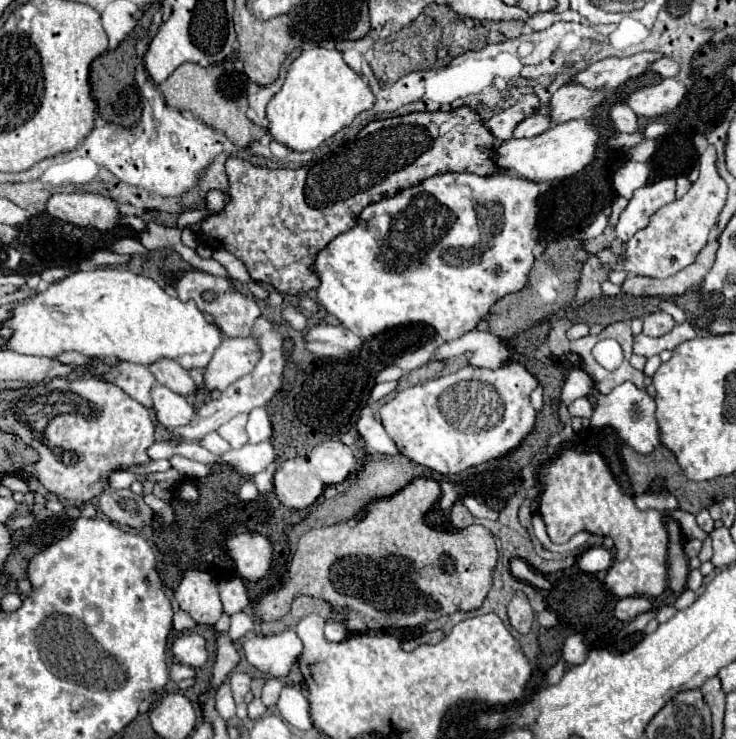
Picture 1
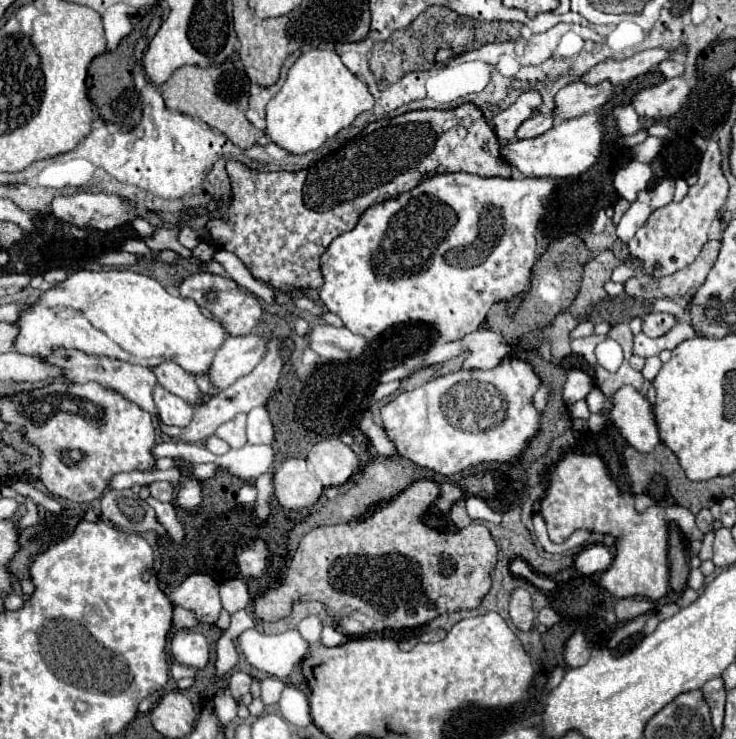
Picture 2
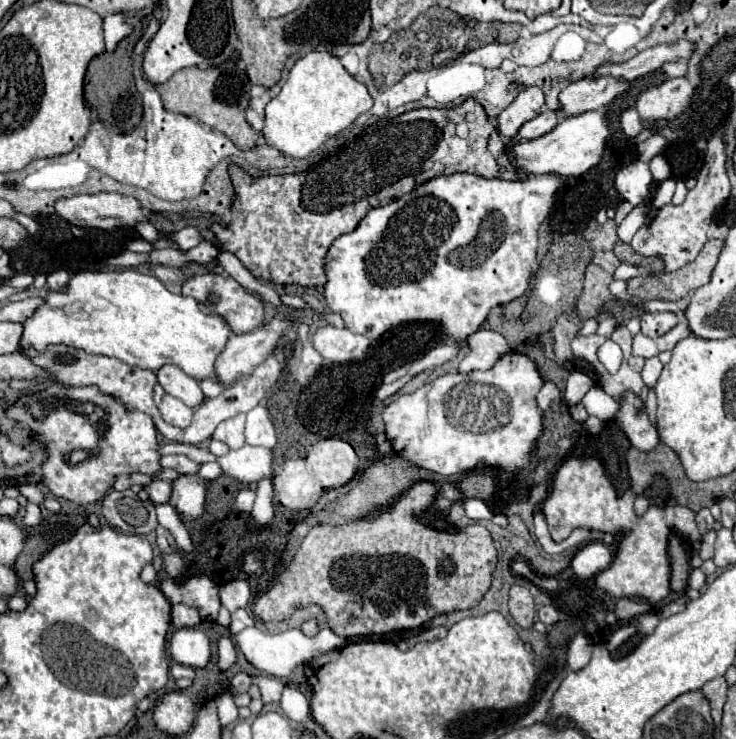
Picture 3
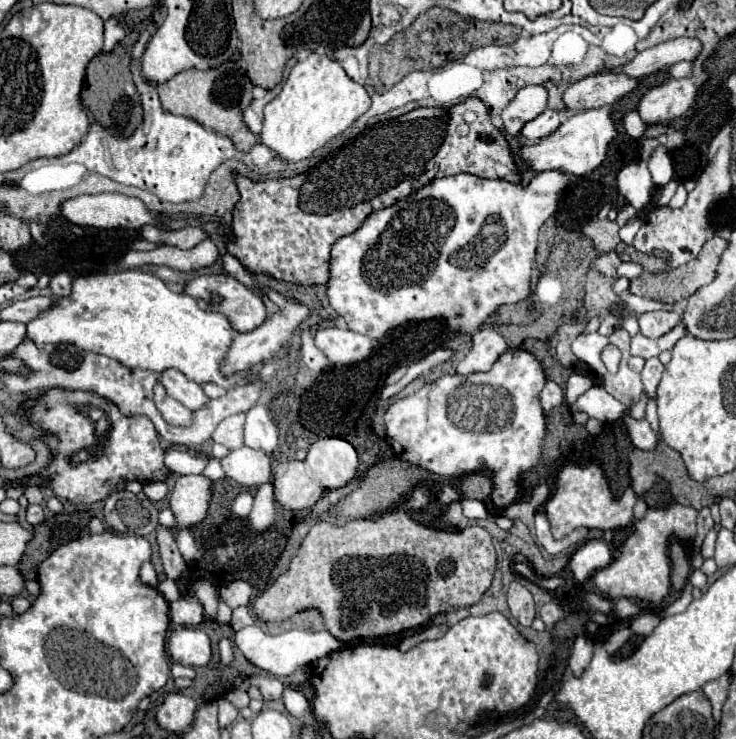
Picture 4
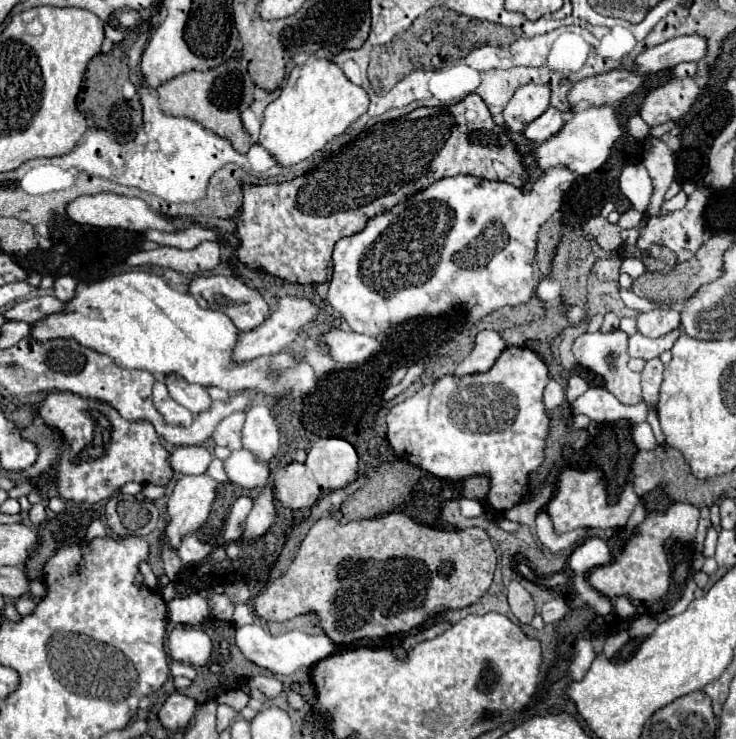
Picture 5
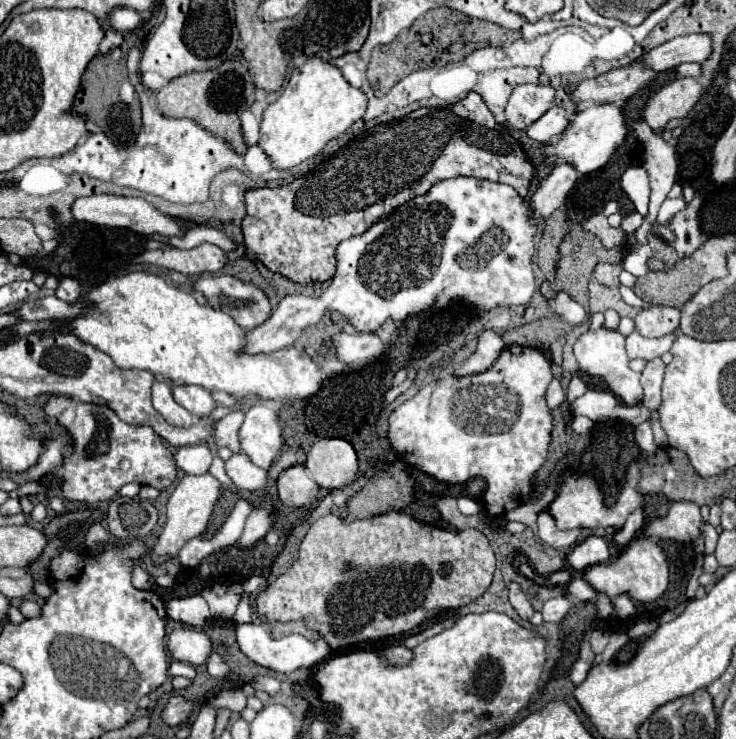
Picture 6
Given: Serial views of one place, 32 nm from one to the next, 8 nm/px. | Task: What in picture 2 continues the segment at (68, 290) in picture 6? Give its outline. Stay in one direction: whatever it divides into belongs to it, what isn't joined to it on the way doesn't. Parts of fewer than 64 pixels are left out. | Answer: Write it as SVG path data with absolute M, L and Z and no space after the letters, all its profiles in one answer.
M52 268L52 270L44 272L44 280L46 280L50 286L60 284L62 280L66 280L66 276L68 276L68 272L66 272L64 268Z

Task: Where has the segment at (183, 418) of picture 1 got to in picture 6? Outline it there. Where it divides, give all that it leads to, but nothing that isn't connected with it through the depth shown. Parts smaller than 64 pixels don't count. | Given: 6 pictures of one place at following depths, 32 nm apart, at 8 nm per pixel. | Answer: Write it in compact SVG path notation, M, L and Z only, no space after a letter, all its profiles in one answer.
M154 382L154 386L152 386L152 404L164 416L164 420L172 426L188 428L188 426L194 424L192 414L172 398L170 386L166 382Z

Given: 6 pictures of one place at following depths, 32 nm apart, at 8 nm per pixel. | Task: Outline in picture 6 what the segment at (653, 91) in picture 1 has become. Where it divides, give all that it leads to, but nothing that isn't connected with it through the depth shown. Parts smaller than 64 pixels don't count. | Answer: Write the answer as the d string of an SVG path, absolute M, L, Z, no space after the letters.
M676 78L656 90L644 106L642 118L652 128L662 128L668 120L684 118L702 96L702 86L694 78Z

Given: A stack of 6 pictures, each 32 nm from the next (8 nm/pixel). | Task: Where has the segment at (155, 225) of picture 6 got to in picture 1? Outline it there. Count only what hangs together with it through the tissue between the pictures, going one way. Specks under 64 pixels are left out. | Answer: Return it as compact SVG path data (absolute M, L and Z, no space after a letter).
M52 194L46 202L46 212L58 220L76 226L94 226L98 230L110 230L116 226L118 210L116 202L100 194Z

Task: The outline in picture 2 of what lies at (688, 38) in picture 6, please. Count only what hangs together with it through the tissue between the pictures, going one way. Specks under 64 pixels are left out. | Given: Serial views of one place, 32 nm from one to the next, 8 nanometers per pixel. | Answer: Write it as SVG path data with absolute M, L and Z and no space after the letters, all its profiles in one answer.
M654 48L654 50L638 52L636 56L630 56L626 60L604 60L594 68L590 68L586 74L582 74L580 80L584 80L584 84L600 84L608 80L612 86L620 86L640 74L646 74L666 58L670 58L666 50Z

